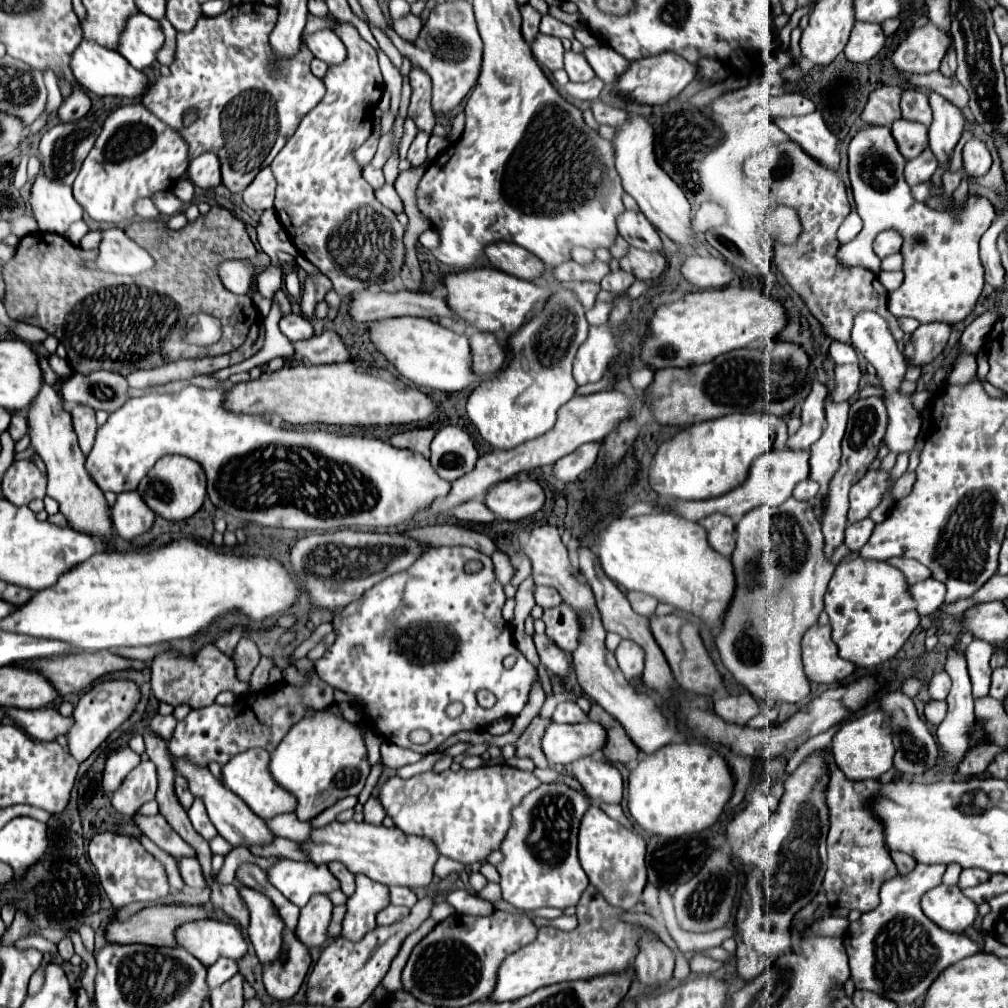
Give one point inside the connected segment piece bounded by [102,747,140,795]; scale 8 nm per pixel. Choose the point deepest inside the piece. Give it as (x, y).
(120, 763)

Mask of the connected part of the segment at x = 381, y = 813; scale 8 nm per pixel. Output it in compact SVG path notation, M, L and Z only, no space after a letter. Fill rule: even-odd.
M370 797L364 805L364 821L368 823L374 823L374 825L380 825L382 819L386 817L386 811L384 807L380 805L380 801L376 797Z

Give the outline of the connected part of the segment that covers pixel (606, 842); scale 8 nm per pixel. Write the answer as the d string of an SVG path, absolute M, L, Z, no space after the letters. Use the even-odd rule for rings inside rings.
M592 805L586 815L582 817L580 835L578 835L578 859L582 869L586 871L590 883L602 893L602 897L612 905L620 909L634 909L640 901L642 889L646 885L646 841L620 825L618 821L610 819L600 807Z

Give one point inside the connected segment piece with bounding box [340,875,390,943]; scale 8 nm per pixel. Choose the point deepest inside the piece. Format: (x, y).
(370, 897)

